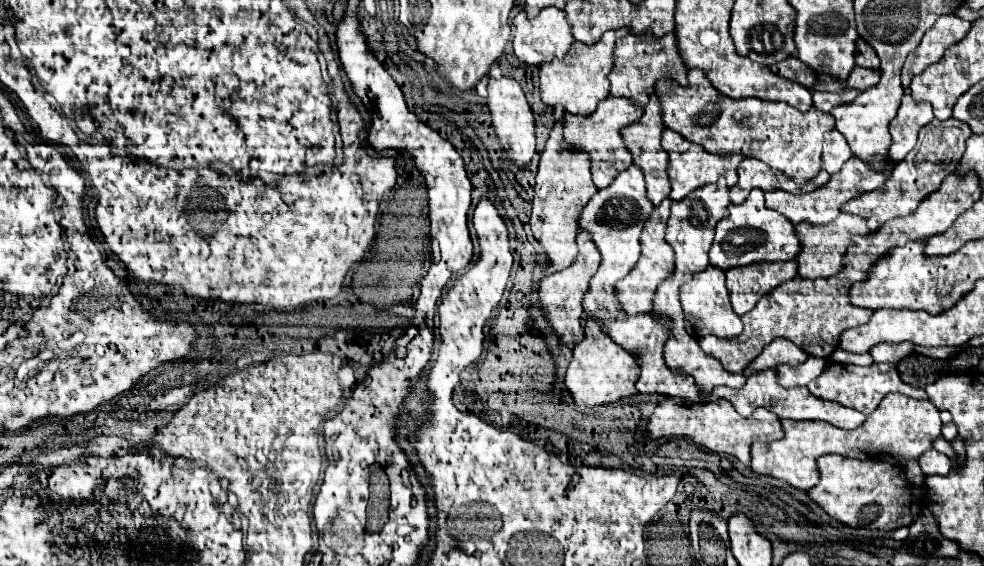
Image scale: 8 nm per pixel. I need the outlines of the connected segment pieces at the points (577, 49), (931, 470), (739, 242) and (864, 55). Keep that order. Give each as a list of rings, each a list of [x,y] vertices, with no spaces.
[[[619,28],[613,32],[605,32],[603,38],[593,44],[593,46],[585,46],[579,42],[573,42],[573,46],[569,48],[569,52],[565,54],[563,60],[549,60],[541,64],[541,98],[547,106],[553,108],[563,108],[571,114],[577,116],[587,116],[591,112],[595,112],[597,104],[605,98],[611,96],[609,92],[609,72],[611,72],[611,64],[613,64],[613,52],[615,52],[615,42],[623,36],[629,34],[629,28]]]
[[[929,450],[919,458],[919,466],[921,466],[925,476],[944,474],[946,470],[951,468],[951,460],[937,450]]]
[[[751,190],[747,200],[739,206],[731,204],[729,216],[717,224],[715,244],[709,250],[709,262],[711,266],[727,270],[733,266],[747,266],[753,262],[795,260],[799,252],[801,252],[801,244],[799,244],[795,226],[785,216],[765,206],[763,192]]]
[[[857,40],[857,50],[855,50],[855,64],[861,68],[871,68],[871,70],[879,70],[879,58],[875,56],[875,50],[863,40]]]

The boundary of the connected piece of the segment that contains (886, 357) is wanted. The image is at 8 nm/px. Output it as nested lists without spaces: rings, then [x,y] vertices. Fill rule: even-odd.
[[[877,344],[875,348],[871,348],[871,356],[873,356],[873,362],[889,362],[889,364],[897,364],[899,360],[903,360],[905,356],[913,354],[915,352],[915,344]]]

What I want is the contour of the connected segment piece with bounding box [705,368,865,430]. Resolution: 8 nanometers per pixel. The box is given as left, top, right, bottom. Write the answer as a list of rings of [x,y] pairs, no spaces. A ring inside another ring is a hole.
[[[769,368],[769,370],[761,370],[761,372],[755,372],[747,378],[745,386],[739,388],[739,390],[733,390],[733,388],[717,388],[715,392],[711,392],[711,396],[707,396],[705,402],[715,402],[719,398],[727,398],[741,416],[751,416],[755,408],[763,406],[771,412],[775,412],[779,418],[791,418],[791,420],[823,420],[823,422],[829,422],[837,428],[845,428],[845,430],[853,430],[857,426],[861,426],[865,422],[865,414],[863,412],[855,412],[853,408],[843,408],[841,404],[835,404],[835,402],[829,402],[829,400],[815,400],[815,396],[811,396],[807,392],[807,386],[803,388],[783,388],[779,382],[777,382],[777,376],[775,376],[775,368]]]

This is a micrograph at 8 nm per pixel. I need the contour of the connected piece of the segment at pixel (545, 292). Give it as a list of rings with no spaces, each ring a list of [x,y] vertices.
[[[579,232],[577,234],[577,246],[579,246],[579,254],[577,258],[571,262],[571,266],[543,278],[541,282],[541,290],[539,290],[539,300],[541,306],[545,308],[545,316],[551,320],[551,326],[555,330],[555,334],[559,336],[561,342],[573,342],[577,344],[579,340],[583,340],[583,296],[589,288],[591,276],[597,272],[599,268],[599,248],[595,248],[595,242],[591,240],[591,232]]]

